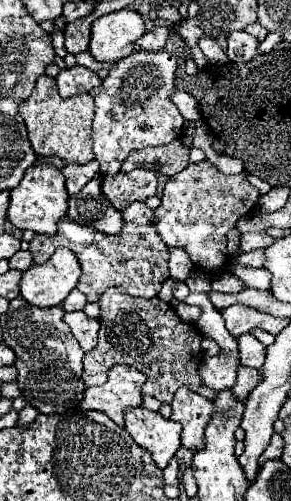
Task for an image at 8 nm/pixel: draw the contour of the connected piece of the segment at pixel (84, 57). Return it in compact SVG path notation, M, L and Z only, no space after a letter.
M88 50L78 53L75 57L77 64L92 69L95 72L101 69L110 70L116 64L116 62L98 62L92 57Z

